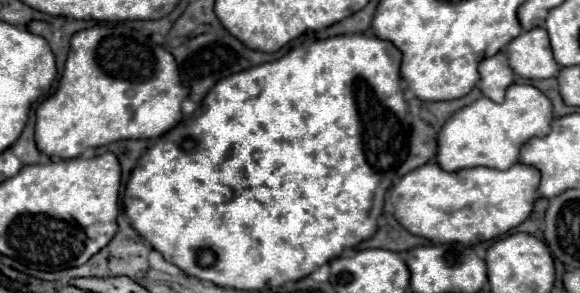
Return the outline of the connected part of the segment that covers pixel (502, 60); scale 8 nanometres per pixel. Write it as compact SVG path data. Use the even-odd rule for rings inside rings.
M498 52L490 58L484 58L480 62L480 90L484 96L490 96L490 100L494 102L502 102L504 100L504 92L506 88L514 82L514 72L508 66L508 58L504 52Z

